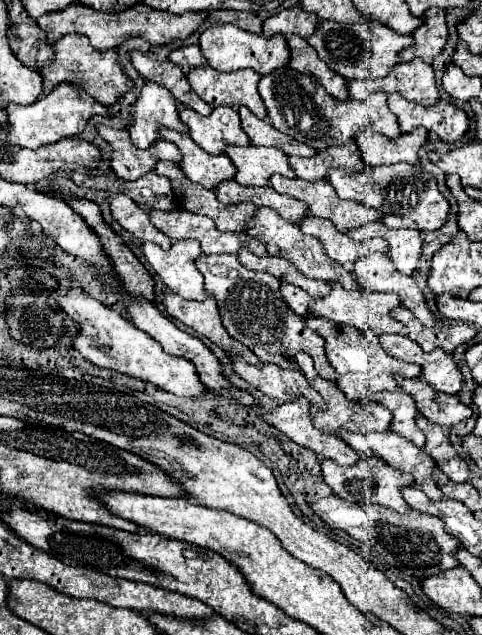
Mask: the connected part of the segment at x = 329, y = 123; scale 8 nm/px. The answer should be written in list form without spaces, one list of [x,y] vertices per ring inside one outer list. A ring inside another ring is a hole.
[[[288,66],[262,76],[258,84],[258,92],[268,110],[270,124],[288,136],[302,140],[314,150],[324,150],[328,146],[348,142],[350,138],[354,138],[356,128],[370,128],[388,138],[400,136],[396,116],[388,110],[386,104],[388,94],[384,92],[376,92],[368,100],[352,100],[352,98],[336,100],[328,96],[326,90],[314,78],[300,74]]]

